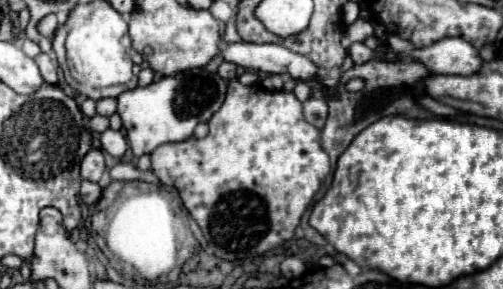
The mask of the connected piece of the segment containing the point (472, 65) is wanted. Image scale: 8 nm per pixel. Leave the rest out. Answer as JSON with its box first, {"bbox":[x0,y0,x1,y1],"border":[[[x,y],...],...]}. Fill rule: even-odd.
{"bbox":[388,34,482,75],"border":[[[392,34],[388,43],[397,55],[422,63],[432,73],[474,75],[482,67],[478,49],[462,37],[446,37],[428,47],[414,47],[400,35]]]}

